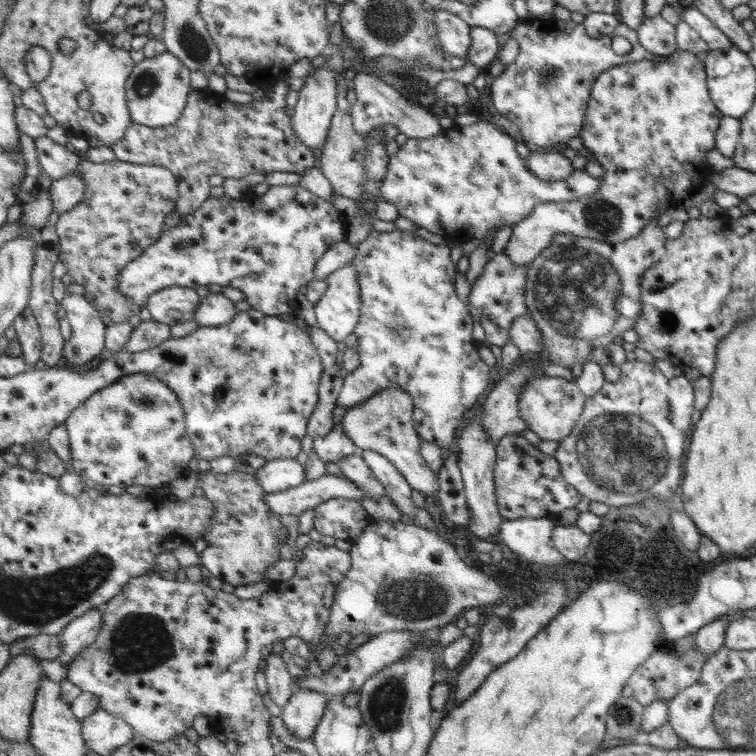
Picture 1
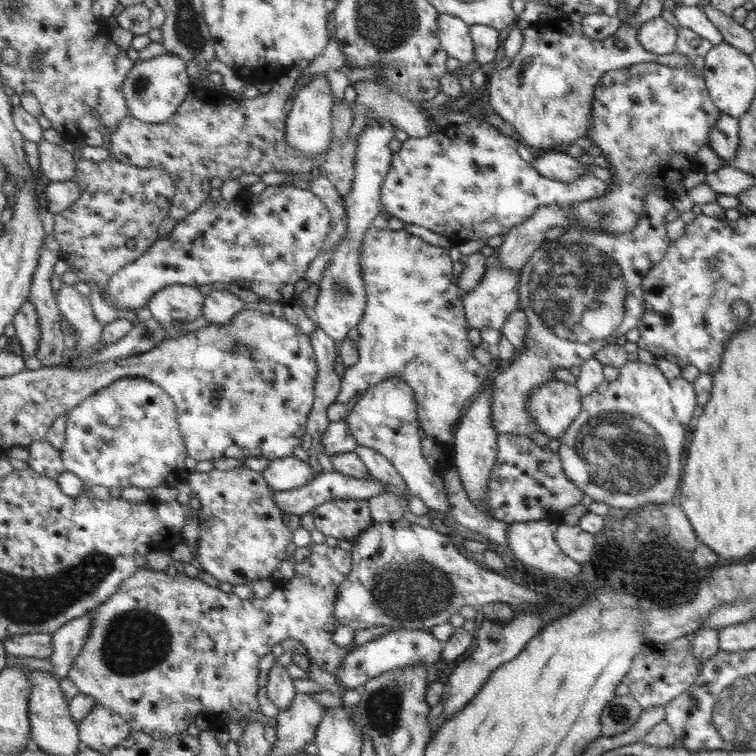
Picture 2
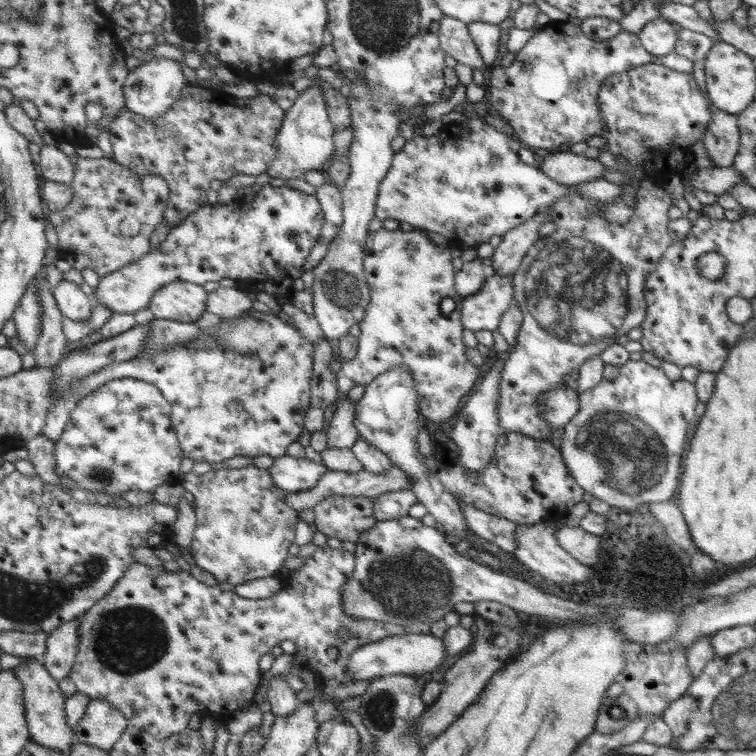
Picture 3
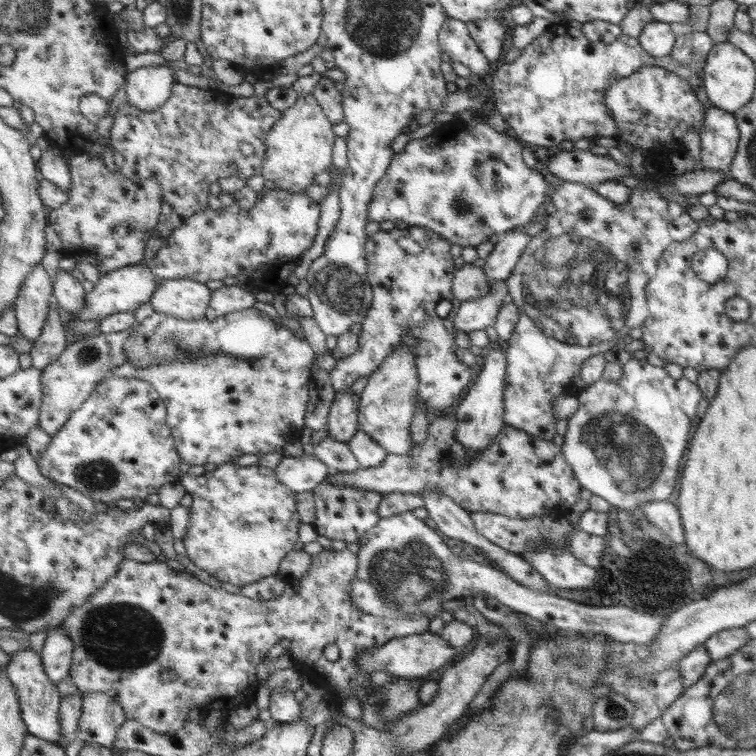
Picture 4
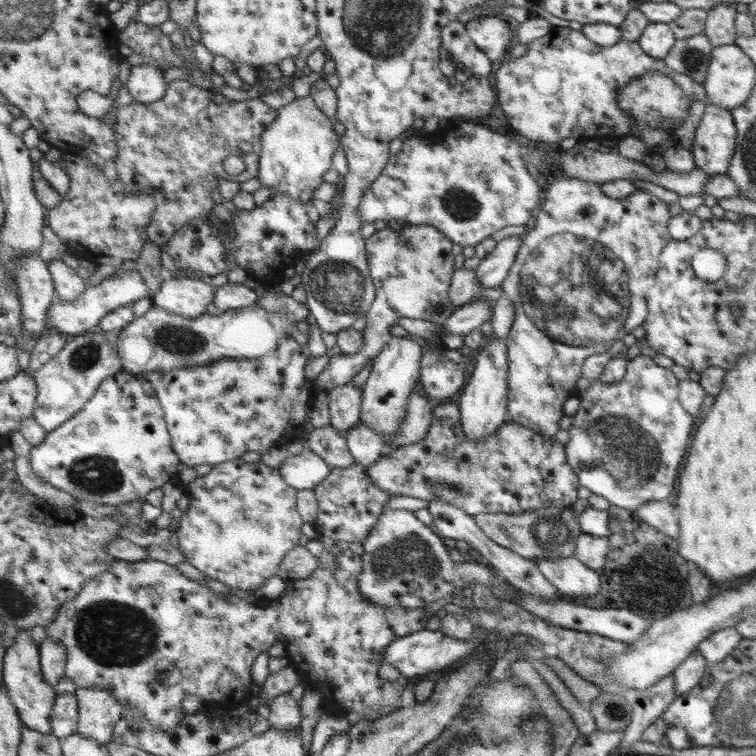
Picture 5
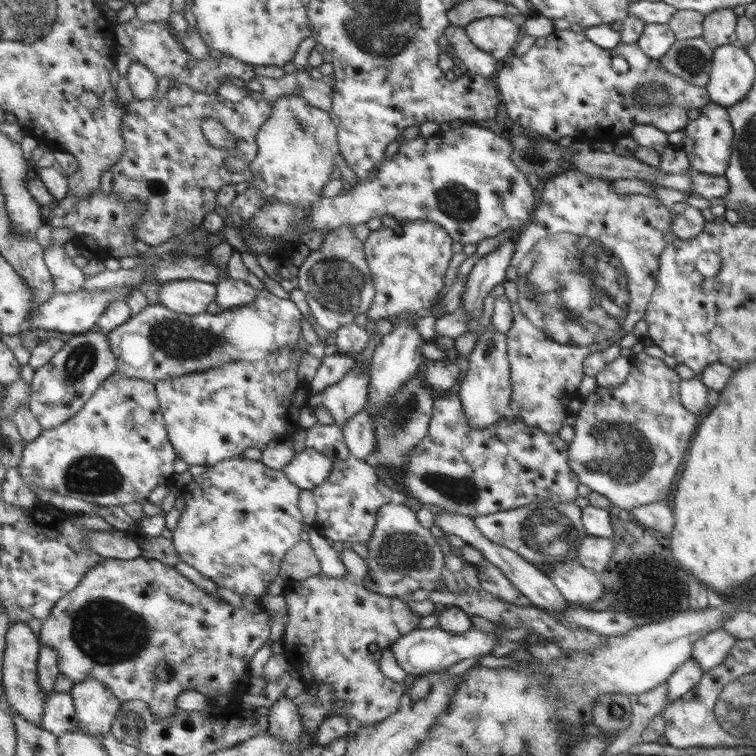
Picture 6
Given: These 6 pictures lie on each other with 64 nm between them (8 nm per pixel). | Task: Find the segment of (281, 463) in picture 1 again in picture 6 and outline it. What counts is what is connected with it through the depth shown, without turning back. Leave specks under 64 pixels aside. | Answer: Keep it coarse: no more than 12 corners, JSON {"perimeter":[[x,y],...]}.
{"perimeter":[[305,448],[285,474],[303,490],[315,490],[337,462]]}

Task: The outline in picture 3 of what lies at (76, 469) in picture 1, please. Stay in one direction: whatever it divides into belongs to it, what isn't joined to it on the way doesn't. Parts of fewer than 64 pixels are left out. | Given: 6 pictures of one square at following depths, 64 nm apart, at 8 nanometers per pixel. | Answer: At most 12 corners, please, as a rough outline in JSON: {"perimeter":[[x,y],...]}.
{"perimeter":[[117,378],[73,410],[55,474],[119,500],[183,484],[161,390]]}

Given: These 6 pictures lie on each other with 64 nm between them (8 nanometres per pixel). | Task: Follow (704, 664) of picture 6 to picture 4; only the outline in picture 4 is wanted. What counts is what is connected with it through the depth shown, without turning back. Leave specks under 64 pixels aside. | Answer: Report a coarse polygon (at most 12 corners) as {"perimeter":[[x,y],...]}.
{"perimeter":[[743,628],[711,634],[701,646],[709,660],[731,656],[751,638]]}

